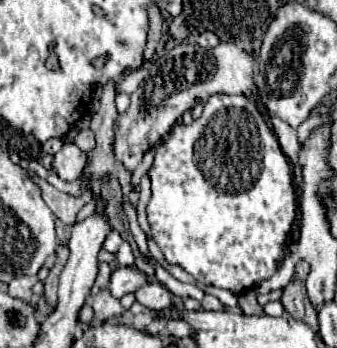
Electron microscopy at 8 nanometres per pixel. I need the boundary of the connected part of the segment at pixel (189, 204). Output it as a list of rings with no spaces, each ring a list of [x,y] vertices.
[[[225,93],[213,95],[203,105],[203,113],[197,121],[193,121],[189,127],[177,123],[171,129],[167,139],[163,139],[163,143],[155,151],[155,161],[151,167],[151,193],[153,195],[147,203],[147,217],[149,217],[149,225],[151,225],[155,243],[159,245],[159,249],[169,265],[183,267],[189,275],[193,275],[197,279],[199,285],[213,285],[213,287],[221,287],[221,289],[227,289],[227,291],[239,295],[243,291],[251,291],[253,285],[259,285],[261,281],[269,279],[271,275],[275,275],[279,271],[279,263],[283,261],[283,257],[287,253],[287,235],[289,235],[289,231],[295,223],[295,217],[297,217],[297,195],[295,195],[295,185],[293,185],[293,167],[291,167],[289,159],[285,157],[285,153],[281,151],[281,145],[279,145],[275,133],[269,129],[269,125],[261,117],[259,109],[255,107],[255,103],[251,103],[245,95],[225,95]]]

